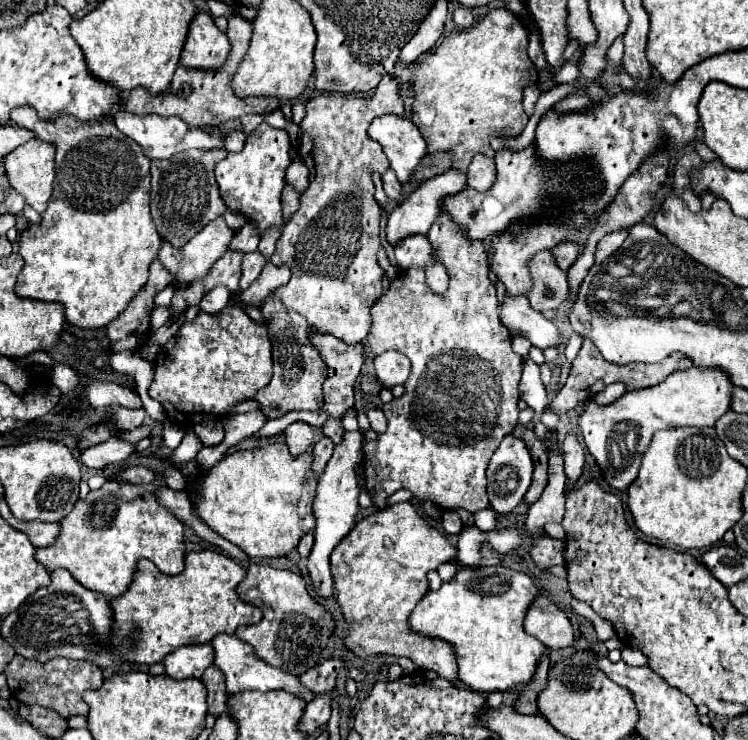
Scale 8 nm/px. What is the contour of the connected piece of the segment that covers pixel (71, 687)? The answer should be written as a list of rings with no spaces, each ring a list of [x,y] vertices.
[[[16,655],[6,665],[4,673],[8,677],[8,689],[18,701],[26,705],[40,705],[46,709],[54,709],[64,719],[72,715],[86,715],[88,705],[82,701],[82,693],[86,689],[102,687],[102,681],[104,681],[100,667],[88,661],[74,661],[74,659],[62,659],[62,657],[50,659],[46,663],[38,663],[38,661],[30,661]]]

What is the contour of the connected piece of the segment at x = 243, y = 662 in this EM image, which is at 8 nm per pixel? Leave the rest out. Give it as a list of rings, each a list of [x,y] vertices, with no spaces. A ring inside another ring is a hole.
[[[216,635],[212,639],[212,645],[214,645],[214,665],[226,675],[226,689],[230,695],[234,693],[242,693],[242,691],[272,691],[272,689],[284,689],[292,695],[298,695],[298,699],[310,703],[310,699],[314,699],[314,693],[306,687],[302,687],[300,679],[282,671],[282,669],[276,669],[276,667],[270,667],[268,663],[262,663],[262,659],[258,659],[258,655],[254,657],[254,649],[238,639],[236,635]]]

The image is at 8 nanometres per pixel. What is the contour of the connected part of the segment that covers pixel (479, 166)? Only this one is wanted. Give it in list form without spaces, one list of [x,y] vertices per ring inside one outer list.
[[[474,155],[466,177],[468,177],[468,187],[472,187],[476,191],[488,191],[496,179],[494,159],[490,159],[486,155]]]

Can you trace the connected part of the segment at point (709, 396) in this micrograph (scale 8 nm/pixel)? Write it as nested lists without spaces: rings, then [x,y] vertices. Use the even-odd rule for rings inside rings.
[[[690,367],[668,375],[660,385],[628,391],[606,407],[590,401],[578,419],[580,435],[596,459],[606,483],[618,491],[630,487],[638,475],[642,453],[648,449],[650,439],[660,429],[672,427],[714,427],[724,415],[724,403],[730,403],[732,383],[724,371]]]

